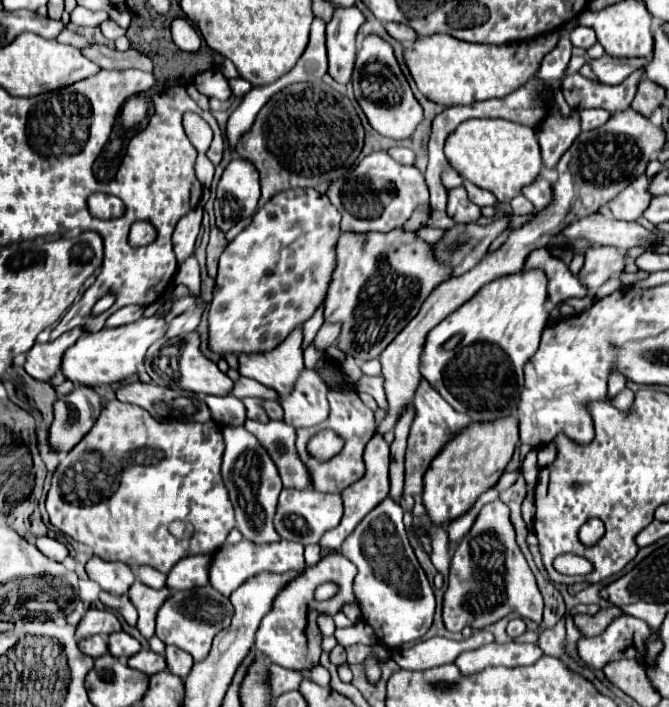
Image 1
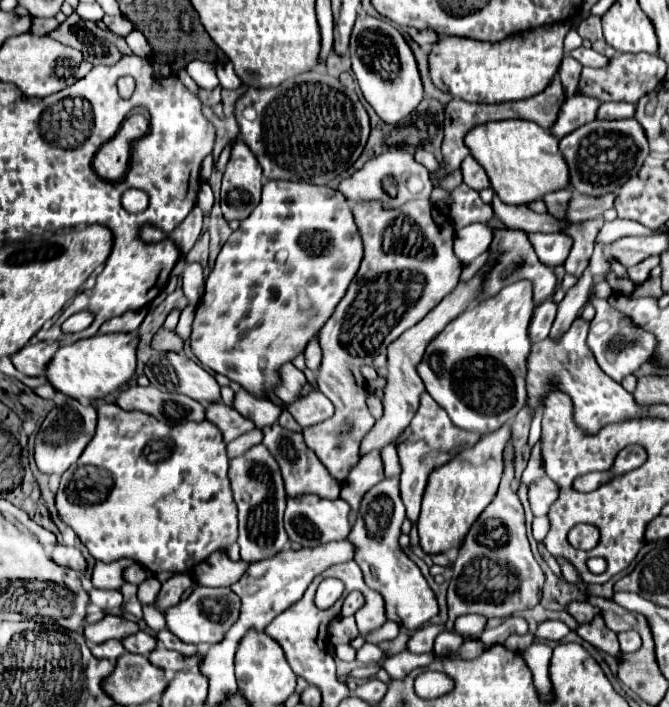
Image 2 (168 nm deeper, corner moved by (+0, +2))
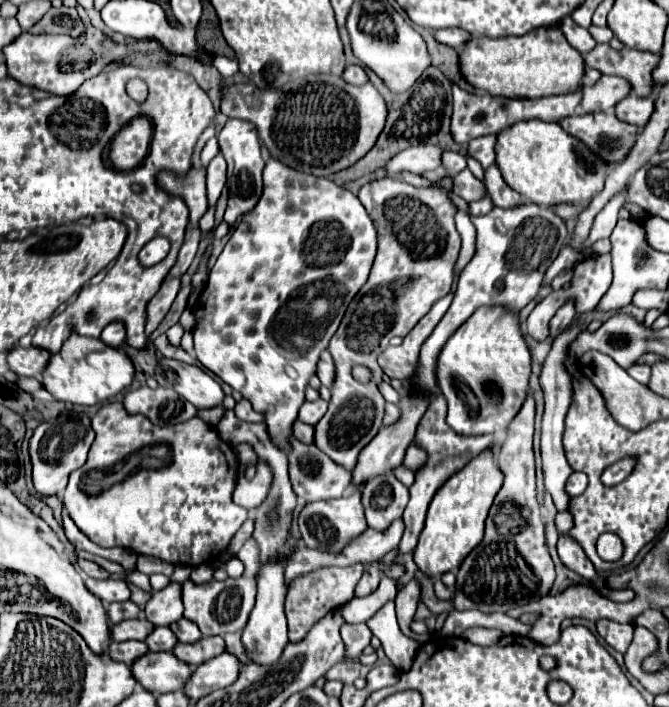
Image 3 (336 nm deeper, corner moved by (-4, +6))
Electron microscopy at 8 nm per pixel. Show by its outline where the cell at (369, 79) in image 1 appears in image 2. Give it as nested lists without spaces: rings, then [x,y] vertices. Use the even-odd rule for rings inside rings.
[[[360,18],[350,38],[350,60],[352,72],[366,102],[374,108],[384,124],[398,124],[418,108],[422,102],[422,82],[416,68],[414,54],[402,34],[388,24],[386,18]]]

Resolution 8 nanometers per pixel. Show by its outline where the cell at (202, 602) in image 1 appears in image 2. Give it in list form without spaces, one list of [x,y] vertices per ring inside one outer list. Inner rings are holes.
[[[194,586],[192,594],[176,604],[174,608],[168,608],[164,612],[166,628],[178,636],[182,642],[196,644],[196,646],[210,646],[222,640],[226,630],[236,622],[240,614],[240,598],[230,588],[206,588],[206,586]]]

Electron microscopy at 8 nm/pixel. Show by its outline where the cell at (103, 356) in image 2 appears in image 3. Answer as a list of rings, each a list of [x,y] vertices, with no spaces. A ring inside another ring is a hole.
[[[76,334],[70,336],[62,346],[62,350],[50,358],[44,372],[46,372],[44,376],[50,378],[42,378],[42,386],[56,400],[78,404],[78,406],[100,404],[122,392],[124,388],[128,388],[134,378],[134,366],[122,350],[110,348],[98,338],[84,338]]]

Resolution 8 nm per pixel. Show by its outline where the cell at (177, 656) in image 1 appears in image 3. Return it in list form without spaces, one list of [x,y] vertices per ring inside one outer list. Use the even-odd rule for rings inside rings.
[[[178,620],[170,626],[170,630],[178,636],[178,642],[186,642],[186,644],[192,644],[192,642],[198,642],[202,638],[202,632],[198,630],[198,626],[192,622],[192,620]]]

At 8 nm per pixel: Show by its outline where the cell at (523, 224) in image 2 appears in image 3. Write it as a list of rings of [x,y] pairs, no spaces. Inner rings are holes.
[[[492,164],[490,168],[484,170],[484,184],[488,188],[488,194],[492,198],[492,202],[496,206],[502,206],[502,208],[512,208],[512,206],[518,206],[520,204],[520,194],[514,192],[502,178],[500,174],[500,168],[496,164]]]

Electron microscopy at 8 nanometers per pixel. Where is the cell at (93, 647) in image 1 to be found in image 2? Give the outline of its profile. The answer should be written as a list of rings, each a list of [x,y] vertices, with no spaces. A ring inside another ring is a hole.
[[[106,640],[106,644],[96,644],[96,646],[92,648],[92,654],[94,654],[96,658],[108,658],[108,660],[112,660],[112,662],[114,662],[122,652],[124,652],[124,648],[122,648],[120,640]]]

